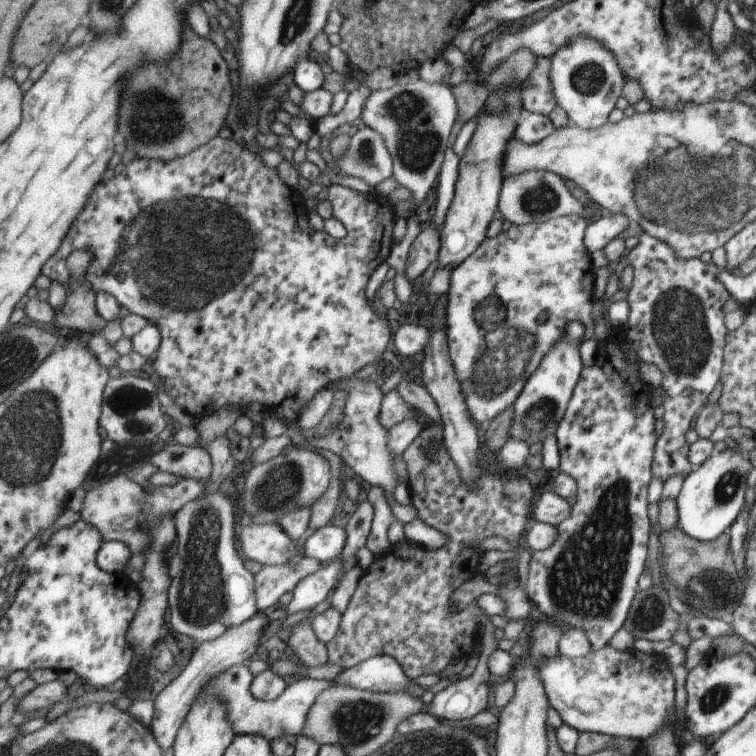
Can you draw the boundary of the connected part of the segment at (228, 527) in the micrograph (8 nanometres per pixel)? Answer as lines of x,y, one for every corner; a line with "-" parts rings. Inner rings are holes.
213,485
210,493
189,502
177,514
179,551
173,558
173,585
169,592
171,623
198,643
213,641
231,626
250,620
258,612
254,604
254,576
244,568
236,550
234,504

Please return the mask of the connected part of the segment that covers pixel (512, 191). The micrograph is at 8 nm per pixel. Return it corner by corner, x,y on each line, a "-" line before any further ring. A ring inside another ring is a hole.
527,171
507,177
501,188
499,210
513,225
544,223
551,218
584,214
584,206
566,187
564,179
550,171

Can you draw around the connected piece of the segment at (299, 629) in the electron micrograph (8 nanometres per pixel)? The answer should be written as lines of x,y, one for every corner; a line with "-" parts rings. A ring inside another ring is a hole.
299,622
290,628
285,637
288,645
307,668
318,668
327,664
329,655
325,642
320,642
313,628

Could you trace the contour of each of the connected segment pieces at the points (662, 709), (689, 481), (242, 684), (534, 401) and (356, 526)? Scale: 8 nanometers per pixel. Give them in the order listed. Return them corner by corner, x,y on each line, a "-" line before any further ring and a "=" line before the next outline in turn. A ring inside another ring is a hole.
606,647
586,656
571,659
559,656
547,661
541,667
541,678
546,686
546,694
554,710
558,712
564,725
571,726
579,732
596,732
622,738
636,738
643,742
658,734
666,726
676,724
674,714
674,675
666,666
663,653
647,654
635,648
617,650
=
729,448
720,452
714,451
698,470
694,470
683,480
680,494
675,498
680,528
687,535
699,541
713,541
736,520
744,508
746,494
746,476
753,466
748,452
735,452
=
248,664
234,665
218,674
212,684
212,690
223,700
227,708
227,717
238,734
259,734
270,741
286,735
300,735
306,720
306,713
314,704
317,696
330,687
338,687
338,682
326,679
310,679
306,677
290,684
284,692
274,700
257,699
250,692
254,677
248,669
=
582,320
567,322
561,339
549,348
536,370
527,378
524,388
513,404
515,413
509,428
509,439
524,440
531,446
538,440
543,443
546,436
555,433
557,423
565,416
574,387
581,378
580,372
584,372
578,352
584,325
=
363,501
357,504
357,509
349,518
345,531
347,534
346,544
341,552
344,561
344,569
348,570
357,562
357,552
366,544
366,538
370,534
372,518
374,516
374,507
370,501

